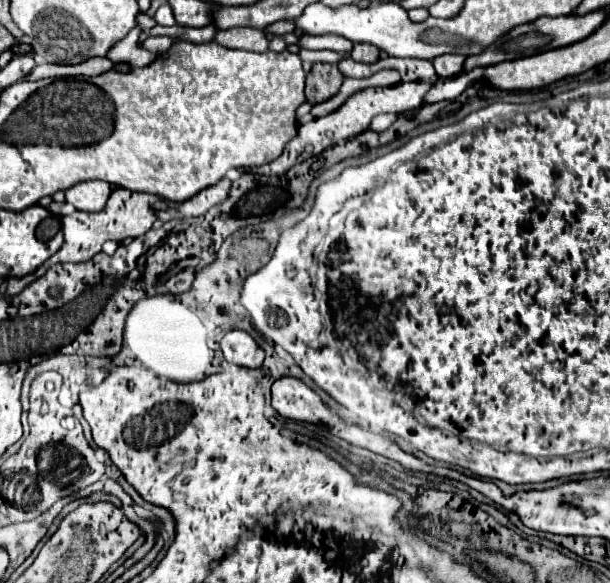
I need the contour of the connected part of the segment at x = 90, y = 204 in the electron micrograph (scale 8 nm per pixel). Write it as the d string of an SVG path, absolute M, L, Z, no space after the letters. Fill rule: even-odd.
M87 180L79 182L65 190L65 200L83 212L99 212L103 210L107 198L111 194L111 186L103 180Z

